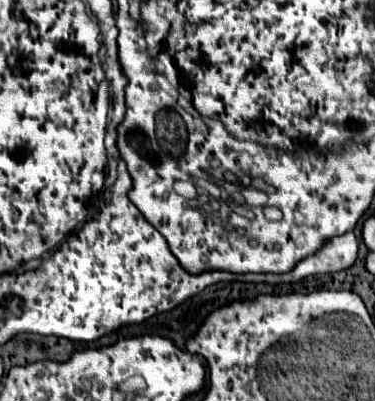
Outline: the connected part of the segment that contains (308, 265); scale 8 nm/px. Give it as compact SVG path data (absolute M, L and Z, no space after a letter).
M354 233L338 235L336 239L328 239L324 243L322 251L316 251L316 255L310 255L308 259L302 259L292 271L284 275L272 275L274 283L294 283L300 277L312 275L312 273L336 273L348 269L358 255L358 241Z

